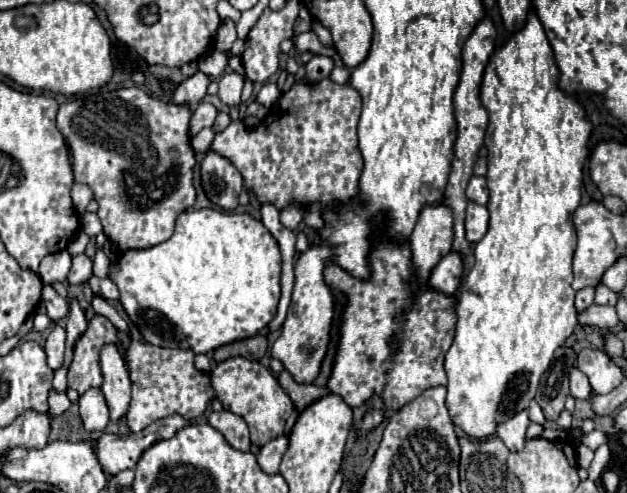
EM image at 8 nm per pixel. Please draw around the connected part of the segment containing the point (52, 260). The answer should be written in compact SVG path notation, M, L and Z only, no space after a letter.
M60 250L56 254L48 254L38 268L38 276L44 284L54 282L66 282L68 272L72 268L72 256L66 250Z

